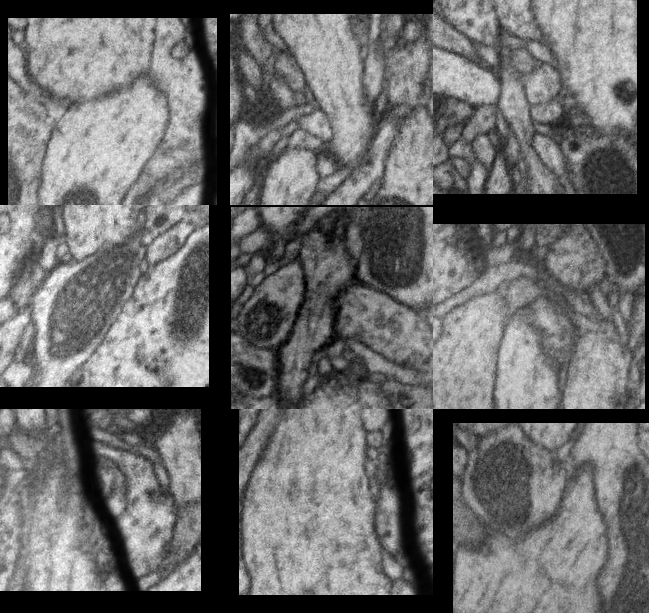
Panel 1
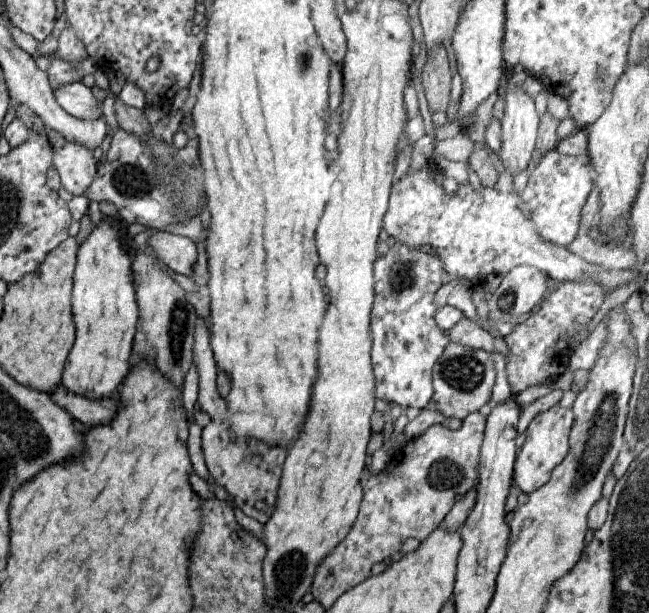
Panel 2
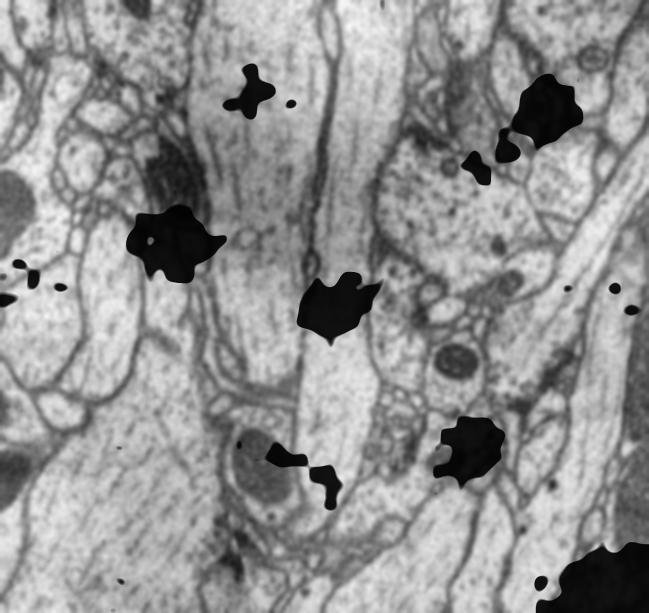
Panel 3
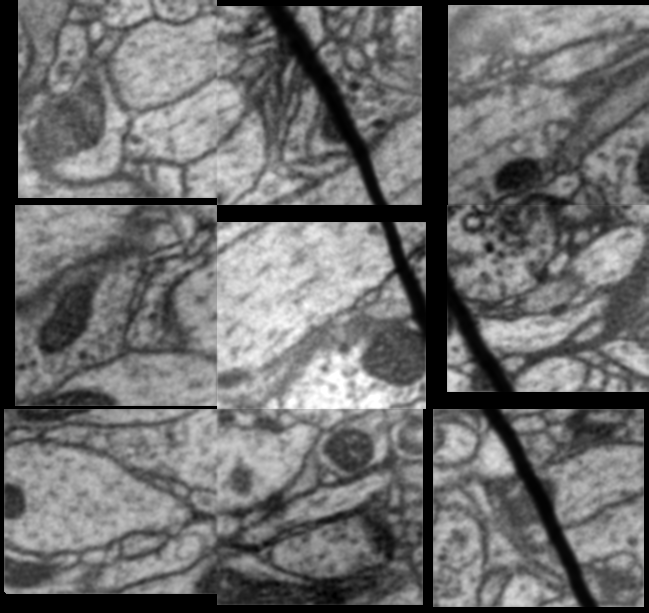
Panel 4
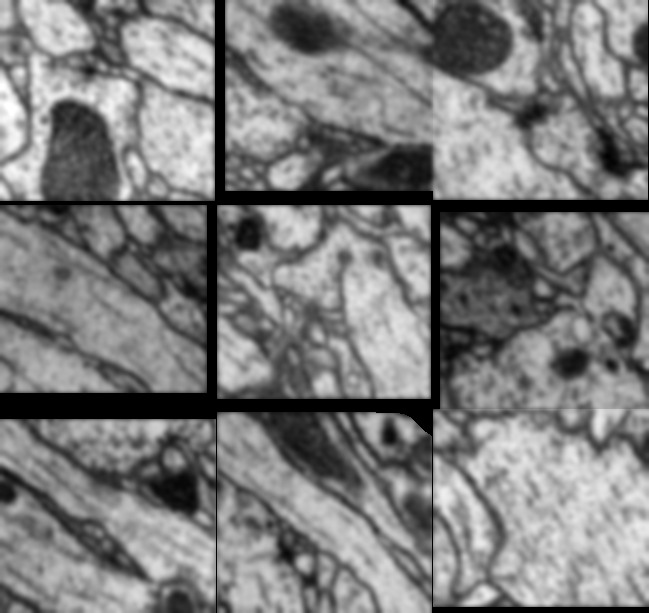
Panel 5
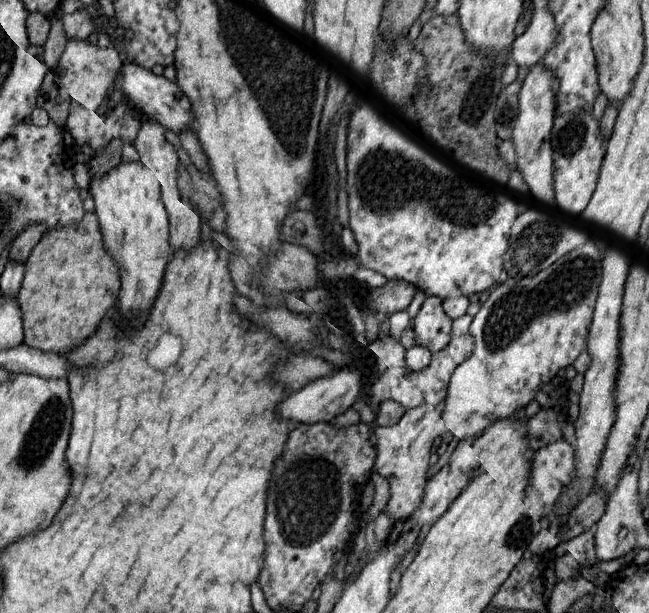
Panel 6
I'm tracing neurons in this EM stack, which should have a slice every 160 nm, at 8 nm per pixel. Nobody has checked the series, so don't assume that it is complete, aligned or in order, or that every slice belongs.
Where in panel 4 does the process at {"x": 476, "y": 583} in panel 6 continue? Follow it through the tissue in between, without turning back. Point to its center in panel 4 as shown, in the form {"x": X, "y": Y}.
{"x": 51, "y": 498}

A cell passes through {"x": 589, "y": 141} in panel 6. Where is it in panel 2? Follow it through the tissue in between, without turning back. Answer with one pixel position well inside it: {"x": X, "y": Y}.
{"x": 559, "y": 185}

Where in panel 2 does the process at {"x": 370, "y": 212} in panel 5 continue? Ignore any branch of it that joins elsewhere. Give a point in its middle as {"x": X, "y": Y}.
{"x": 547, "y": 444}

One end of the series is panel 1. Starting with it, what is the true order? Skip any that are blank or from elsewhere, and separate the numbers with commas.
1, 4, 2, 3, 5, 6

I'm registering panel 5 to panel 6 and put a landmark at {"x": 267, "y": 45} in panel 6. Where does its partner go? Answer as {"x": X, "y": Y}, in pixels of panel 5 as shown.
{"x": 331, "y": 32}

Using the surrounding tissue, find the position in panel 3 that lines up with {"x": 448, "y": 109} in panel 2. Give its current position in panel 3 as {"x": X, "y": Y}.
{"x": 446, "y": 97}

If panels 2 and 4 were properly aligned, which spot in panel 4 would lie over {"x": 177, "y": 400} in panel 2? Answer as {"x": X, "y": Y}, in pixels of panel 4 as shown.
{"x": 194, "y": 219}

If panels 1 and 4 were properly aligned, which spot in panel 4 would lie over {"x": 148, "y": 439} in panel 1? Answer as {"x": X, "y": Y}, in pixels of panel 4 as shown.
{"x": 583, "y": 234}

